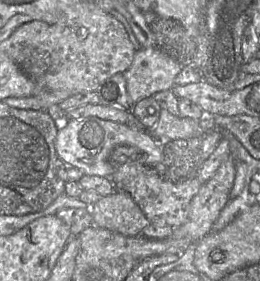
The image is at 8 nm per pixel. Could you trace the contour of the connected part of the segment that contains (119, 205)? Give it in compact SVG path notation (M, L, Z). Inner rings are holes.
M114 190L89 206L93 226L124 236L142 235L143 230L150 225L138 204L124 191Z

